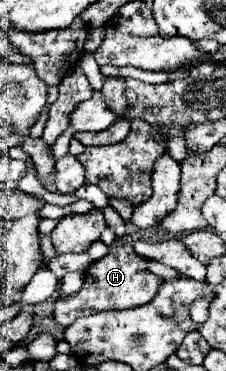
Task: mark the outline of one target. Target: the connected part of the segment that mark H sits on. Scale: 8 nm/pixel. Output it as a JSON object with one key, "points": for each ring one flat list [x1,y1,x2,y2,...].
{"points":[[118,246,118,248,112,248,104,258,90,264,90,268,84,274,84,286,80,288,80,292,68,298,56,300,54,318,58,324,70,326,74,320,92,316,102,310,136,308,136,306,148,304,156,296,158,286,160,286,160,278,148,272,144,258,138,256,132,246]]}

